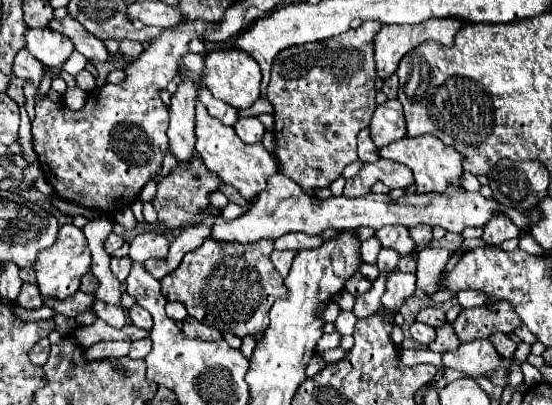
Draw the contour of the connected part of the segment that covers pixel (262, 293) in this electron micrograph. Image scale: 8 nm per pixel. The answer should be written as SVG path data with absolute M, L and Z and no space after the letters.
M208 238L202 246L188 252L172 274L160 280L162 294L168 302L182 302L188 314L206 326L218 326L220 330L230 326L230 334L238 338L256 336L268 328L272 304L288 294L282 276L270 262L272 250L274 240L240 244Z

